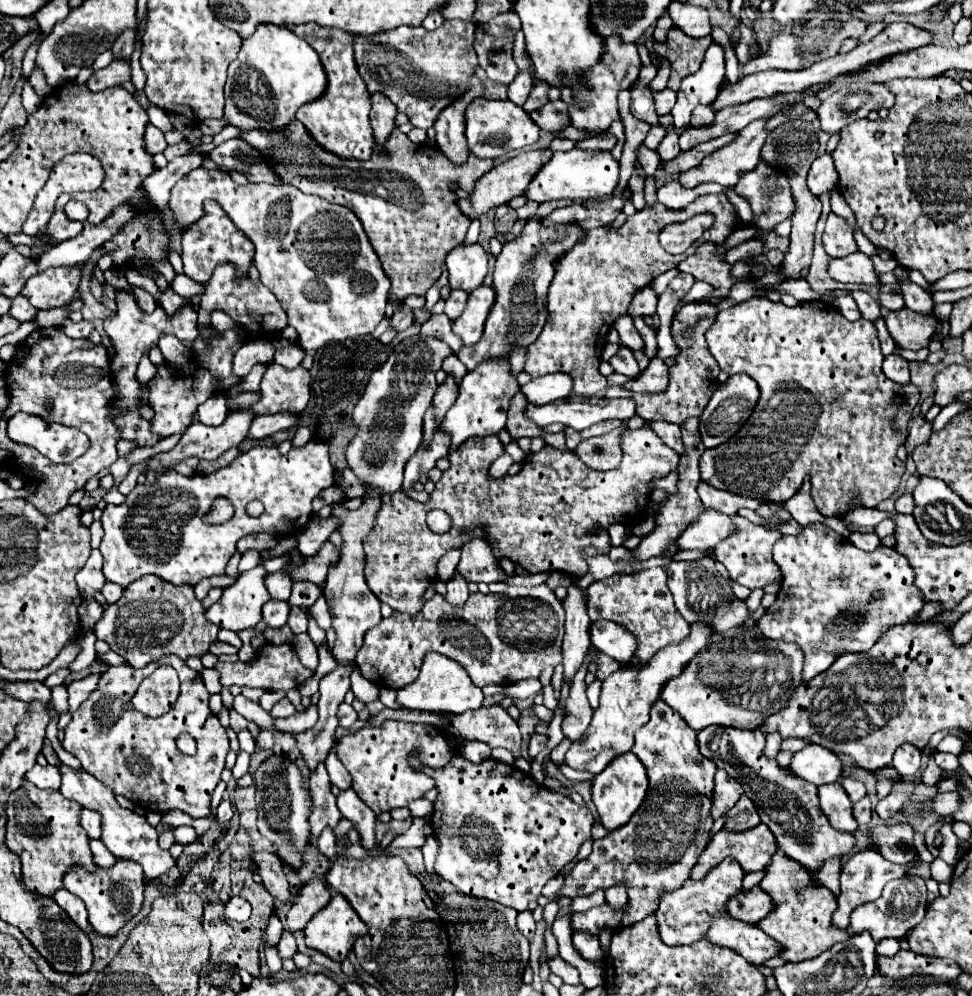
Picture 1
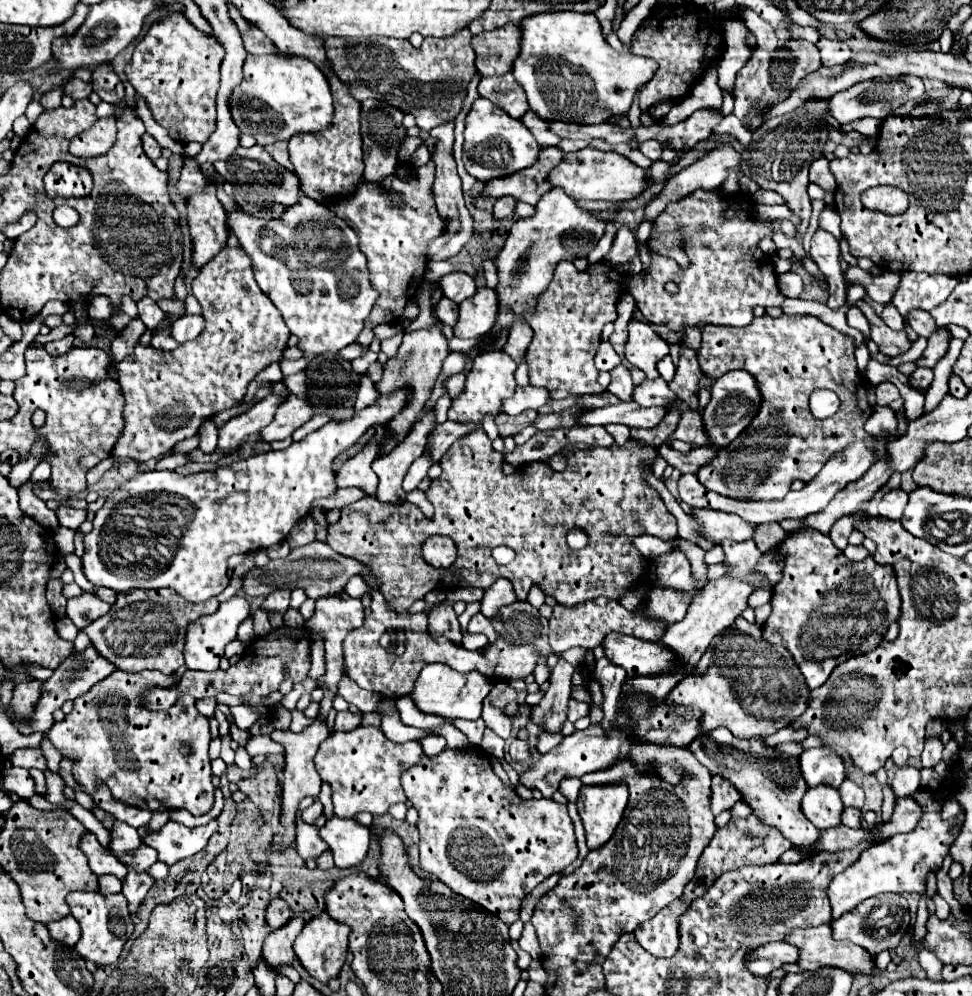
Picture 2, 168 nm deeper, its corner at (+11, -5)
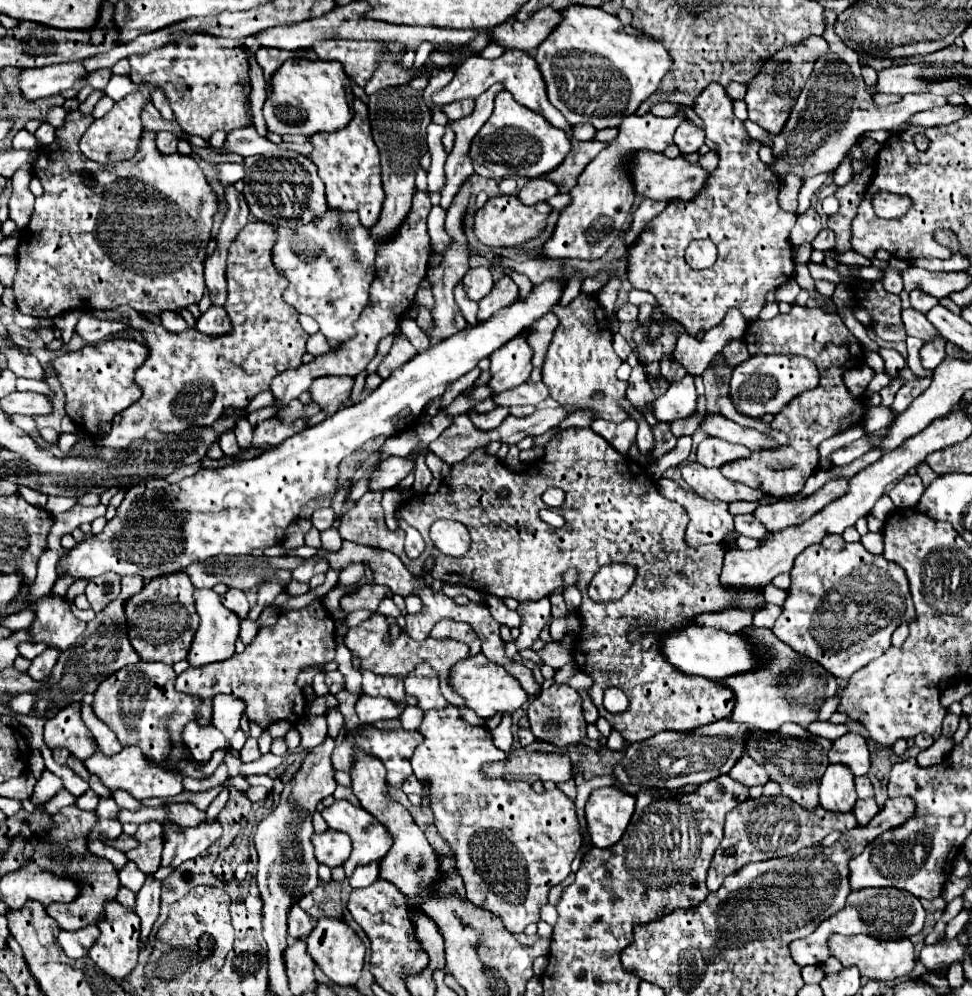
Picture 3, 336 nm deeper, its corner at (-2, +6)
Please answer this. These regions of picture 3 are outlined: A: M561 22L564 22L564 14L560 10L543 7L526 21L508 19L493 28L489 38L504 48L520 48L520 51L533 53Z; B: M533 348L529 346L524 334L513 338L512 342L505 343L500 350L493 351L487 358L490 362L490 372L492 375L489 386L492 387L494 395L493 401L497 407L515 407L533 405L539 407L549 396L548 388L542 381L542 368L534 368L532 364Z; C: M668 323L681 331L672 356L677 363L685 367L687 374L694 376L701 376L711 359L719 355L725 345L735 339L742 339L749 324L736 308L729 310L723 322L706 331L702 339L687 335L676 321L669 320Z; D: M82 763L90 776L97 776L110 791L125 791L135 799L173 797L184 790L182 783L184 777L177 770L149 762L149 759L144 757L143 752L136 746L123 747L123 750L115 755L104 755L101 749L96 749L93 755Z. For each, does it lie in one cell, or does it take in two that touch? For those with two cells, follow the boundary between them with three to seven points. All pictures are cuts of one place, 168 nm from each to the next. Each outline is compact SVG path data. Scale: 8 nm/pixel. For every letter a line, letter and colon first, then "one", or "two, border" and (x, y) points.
A: one
B: two, border (533, 367), (528, 377), (519, 385), (494, 393)
C: one
D: one

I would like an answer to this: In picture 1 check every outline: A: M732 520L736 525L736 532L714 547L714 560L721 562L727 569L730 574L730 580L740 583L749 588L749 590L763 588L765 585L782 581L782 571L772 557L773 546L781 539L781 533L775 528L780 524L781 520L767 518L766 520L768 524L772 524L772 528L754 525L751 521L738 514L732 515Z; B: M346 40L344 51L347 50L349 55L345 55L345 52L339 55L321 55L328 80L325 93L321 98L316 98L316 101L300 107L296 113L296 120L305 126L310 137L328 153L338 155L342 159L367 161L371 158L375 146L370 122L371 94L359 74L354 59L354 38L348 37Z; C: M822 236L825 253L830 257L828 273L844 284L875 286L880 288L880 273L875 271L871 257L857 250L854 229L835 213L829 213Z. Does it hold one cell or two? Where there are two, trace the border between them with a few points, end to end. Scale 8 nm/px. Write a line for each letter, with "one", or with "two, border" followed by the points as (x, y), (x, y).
A: one
B: one
C: two, border (857, 250), (844, 257), (830, 258)

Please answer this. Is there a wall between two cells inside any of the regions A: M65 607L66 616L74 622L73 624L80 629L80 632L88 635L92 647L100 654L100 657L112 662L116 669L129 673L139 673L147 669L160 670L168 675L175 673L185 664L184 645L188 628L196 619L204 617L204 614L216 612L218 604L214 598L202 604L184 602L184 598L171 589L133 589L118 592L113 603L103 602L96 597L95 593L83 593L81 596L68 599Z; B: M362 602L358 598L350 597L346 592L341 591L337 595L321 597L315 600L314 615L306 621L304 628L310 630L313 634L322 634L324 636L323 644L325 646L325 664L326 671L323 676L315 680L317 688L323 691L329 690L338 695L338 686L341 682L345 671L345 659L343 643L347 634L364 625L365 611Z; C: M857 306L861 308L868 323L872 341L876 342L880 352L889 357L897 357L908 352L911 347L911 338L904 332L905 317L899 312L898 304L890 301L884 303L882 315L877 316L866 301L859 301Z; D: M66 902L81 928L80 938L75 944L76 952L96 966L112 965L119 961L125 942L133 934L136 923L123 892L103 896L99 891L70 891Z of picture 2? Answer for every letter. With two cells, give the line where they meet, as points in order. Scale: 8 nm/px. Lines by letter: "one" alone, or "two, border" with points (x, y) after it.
A: two, border (111, 603), (102, 616), (80, 629)
B: one
C: two, border (881, 316), (890, 327), (902, 331)
D: one

